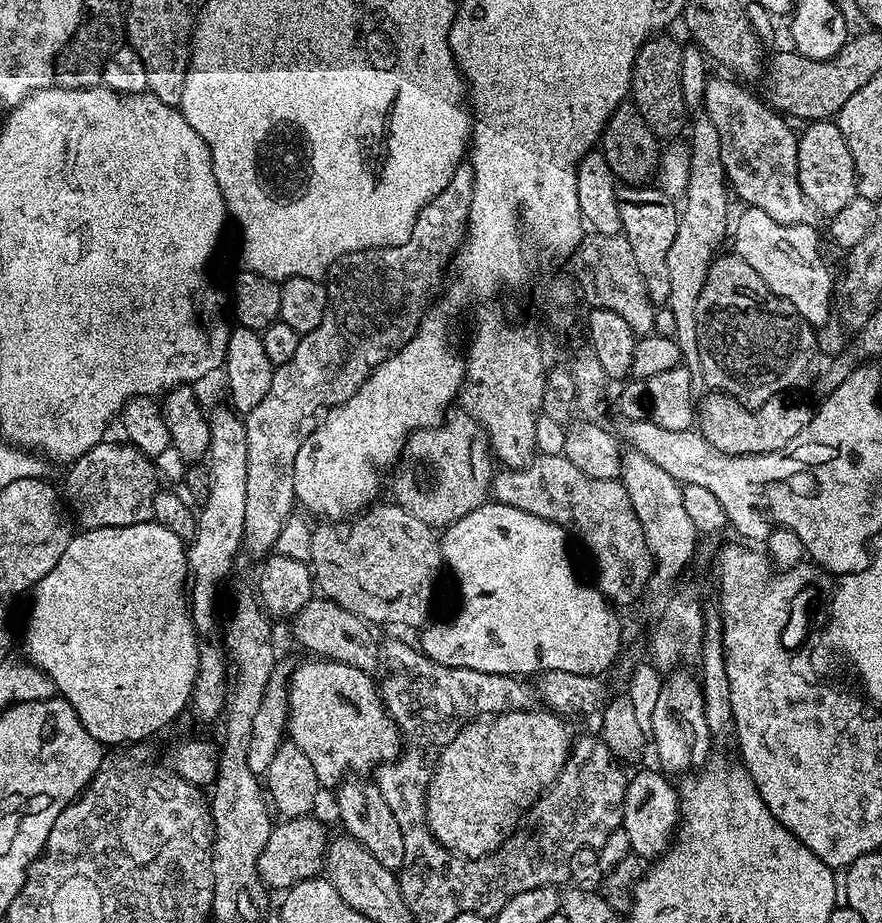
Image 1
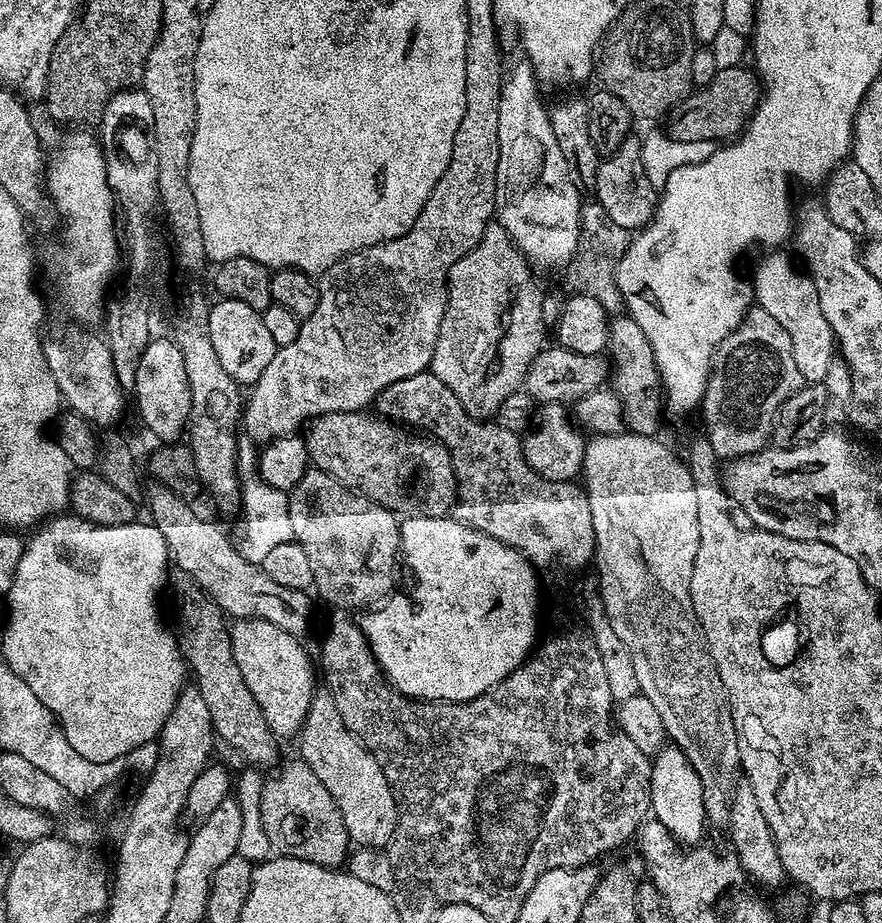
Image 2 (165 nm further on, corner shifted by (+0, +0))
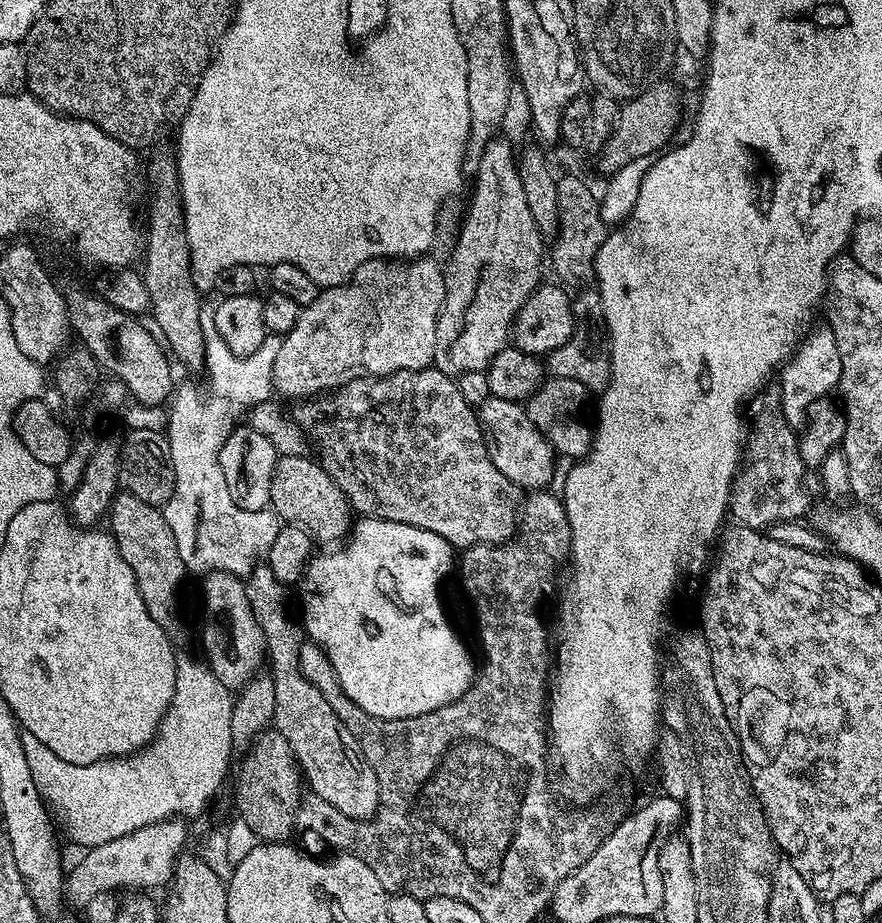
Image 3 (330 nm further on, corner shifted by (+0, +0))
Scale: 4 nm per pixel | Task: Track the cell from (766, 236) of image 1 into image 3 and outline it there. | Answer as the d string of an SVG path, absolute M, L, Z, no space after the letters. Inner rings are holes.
M813 327L797 344L796 351L783 365L778 376L780 409L788 425L793 430L803 429L804 423L808 420L808 407L818 402L818 398L832 396L839 389L841 378L842 358L838 354L838 342L834 338L831 327Z

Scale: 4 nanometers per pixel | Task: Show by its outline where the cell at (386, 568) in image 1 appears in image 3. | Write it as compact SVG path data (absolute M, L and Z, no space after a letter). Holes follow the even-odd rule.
M281 456L270 482L270 508L281 521L305 528L320 546L343 541L354 527L354 513L348 499L315 459L305 456Z

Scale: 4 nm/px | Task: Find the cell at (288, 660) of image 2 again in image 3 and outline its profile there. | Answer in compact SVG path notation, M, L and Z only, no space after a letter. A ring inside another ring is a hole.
M210 572L200 584L200 608L204 611L204 625L200 628L203 659L208 668L234 694L257 676L266 664L264 635L250 610L244 580L229 572Z

